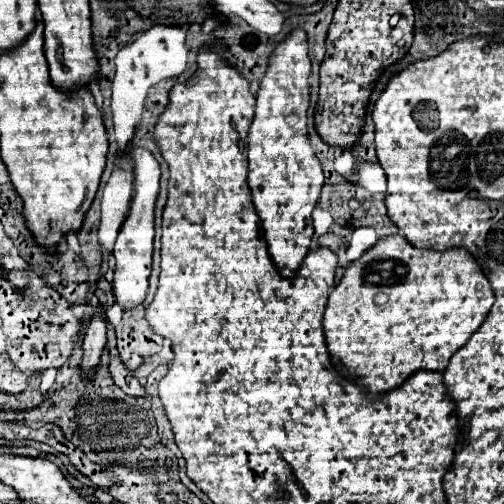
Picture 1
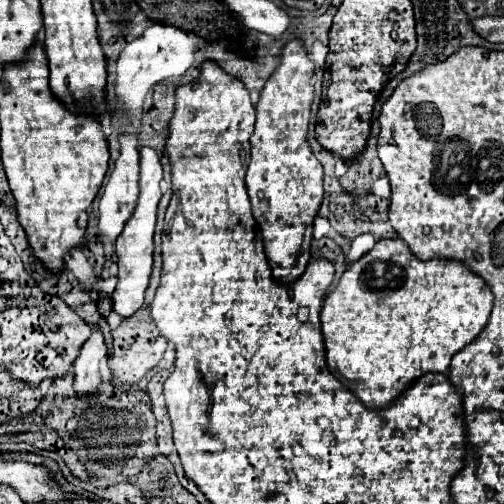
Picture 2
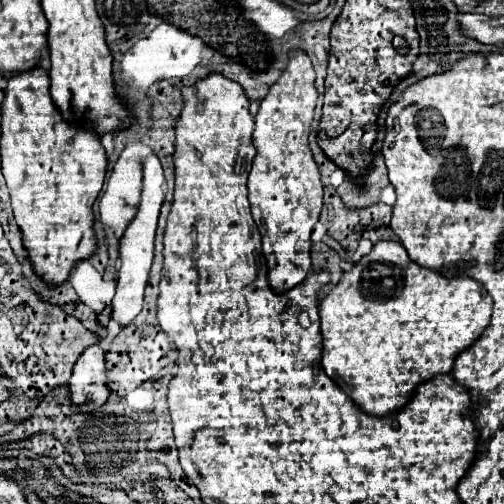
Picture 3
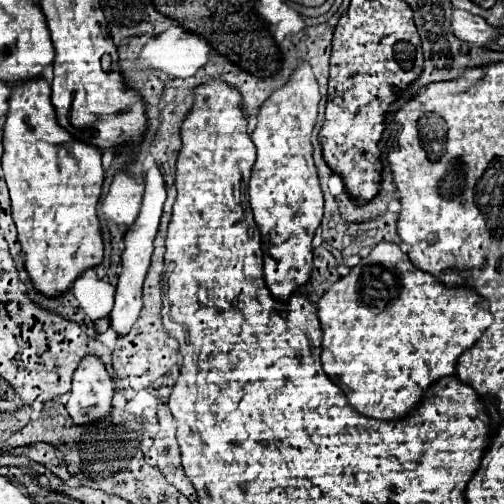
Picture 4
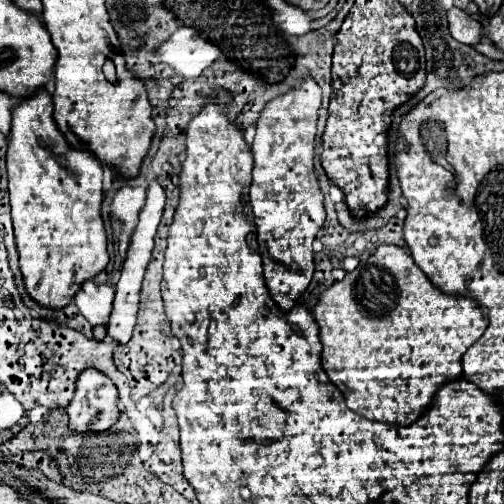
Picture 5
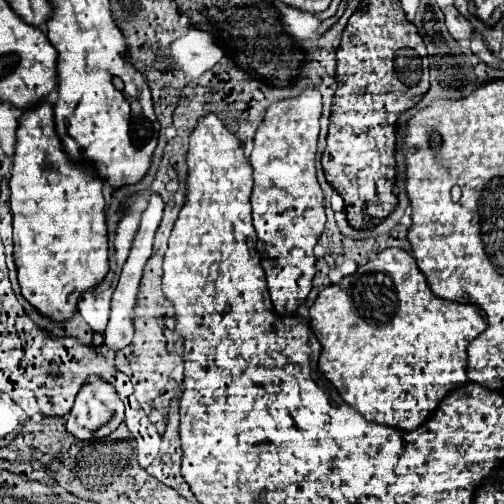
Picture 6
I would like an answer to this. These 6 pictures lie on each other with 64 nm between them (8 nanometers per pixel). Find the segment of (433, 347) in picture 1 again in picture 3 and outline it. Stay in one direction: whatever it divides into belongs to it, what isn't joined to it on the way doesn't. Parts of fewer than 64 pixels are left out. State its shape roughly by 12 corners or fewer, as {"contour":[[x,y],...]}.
{"contour":[[376,242],[320,302],[324,372],[402,408],[490,324],[466,276]]}

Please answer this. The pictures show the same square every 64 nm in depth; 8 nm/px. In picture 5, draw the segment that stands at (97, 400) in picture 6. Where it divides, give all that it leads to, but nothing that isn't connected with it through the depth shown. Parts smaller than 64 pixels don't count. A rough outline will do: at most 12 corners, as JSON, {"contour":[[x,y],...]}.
{"contour":[[84,368],[66,406],[76,432],[108,430],[118,418],[118,390]]}

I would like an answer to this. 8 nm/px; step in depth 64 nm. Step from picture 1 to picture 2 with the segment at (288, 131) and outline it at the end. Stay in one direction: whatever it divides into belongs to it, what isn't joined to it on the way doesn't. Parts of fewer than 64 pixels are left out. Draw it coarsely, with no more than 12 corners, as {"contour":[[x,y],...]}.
{"contour":[[290,40],[256,104],[246,186],[272,274],[310,260],[324,174],[314,64]]}

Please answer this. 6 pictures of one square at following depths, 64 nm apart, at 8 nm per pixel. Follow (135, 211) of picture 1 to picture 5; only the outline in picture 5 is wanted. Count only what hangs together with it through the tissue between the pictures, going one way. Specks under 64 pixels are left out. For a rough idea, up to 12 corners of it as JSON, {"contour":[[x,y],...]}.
{"contour":[[152,178],[116,284],[108,336],[136,326],[146,266],[162,218],[164,188]]}

